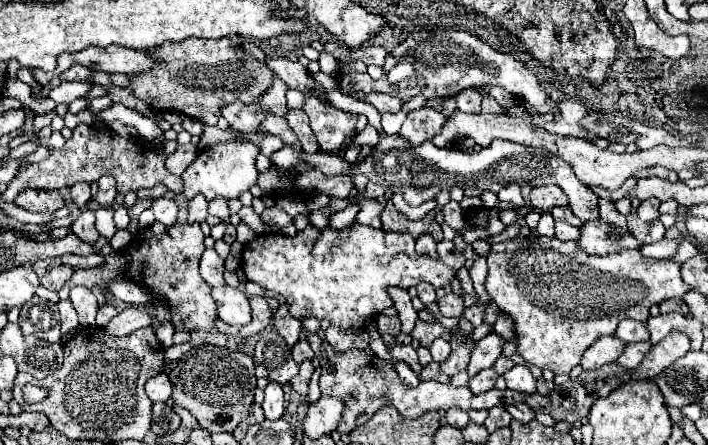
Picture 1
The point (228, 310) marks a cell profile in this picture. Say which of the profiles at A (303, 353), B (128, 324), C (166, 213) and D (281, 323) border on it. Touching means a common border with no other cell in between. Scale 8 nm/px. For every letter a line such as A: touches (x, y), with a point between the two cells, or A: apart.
A: apart
B: apart
C: apart
D: apart

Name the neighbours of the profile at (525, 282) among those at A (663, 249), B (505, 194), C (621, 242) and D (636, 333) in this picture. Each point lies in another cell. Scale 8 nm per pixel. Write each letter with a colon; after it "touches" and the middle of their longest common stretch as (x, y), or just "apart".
A: touches (653, 257)
B: apart
C: touches (604, 255)
D: touches (628, 318)

